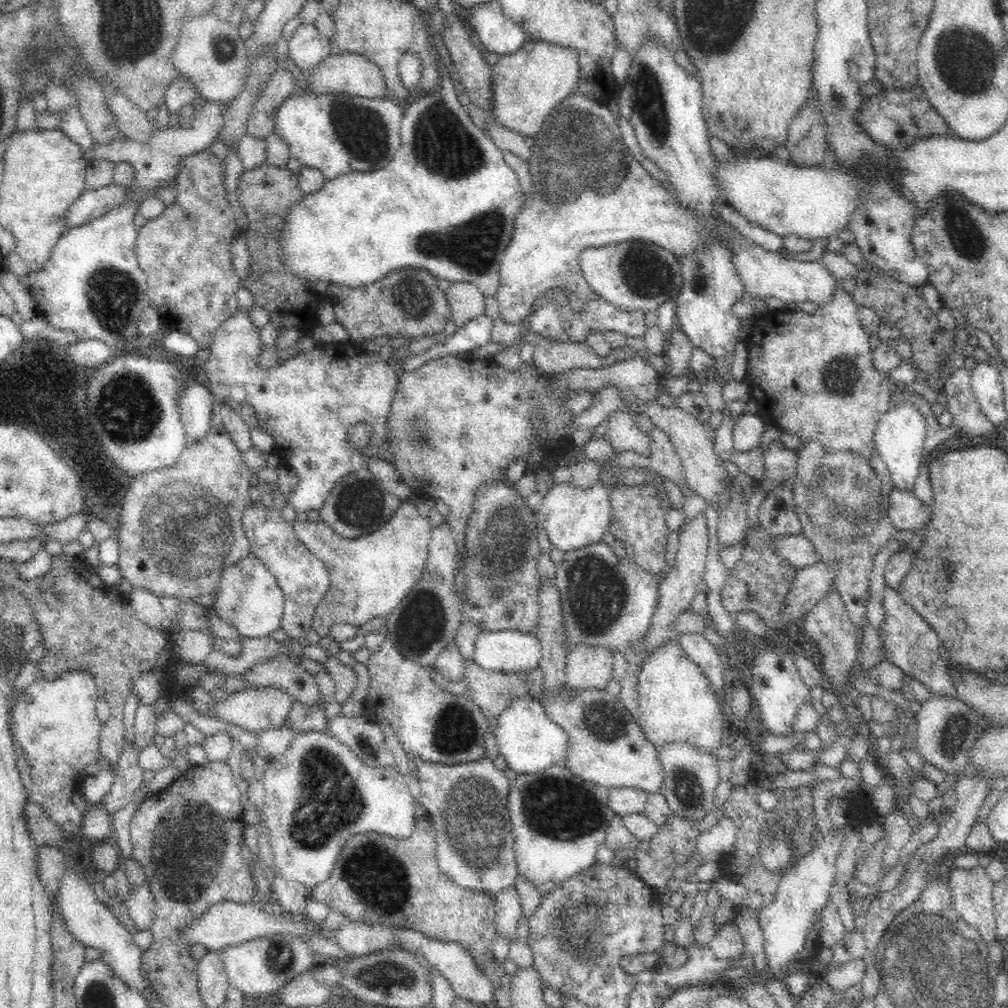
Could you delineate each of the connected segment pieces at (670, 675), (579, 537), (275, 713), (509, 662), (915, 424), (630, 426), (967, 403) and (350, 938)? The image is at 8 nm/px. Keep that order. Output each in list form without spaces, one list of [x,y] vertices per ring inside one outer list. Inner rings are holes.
[[[676,637],[654,656],[645,656],[637,679],[638,715],[646,738],[658,749],[683,742],[696,752],[714,757],[726,743],[724,725],[727,716],[720,710],[720,702],[712,691],[710,681],[695,662],[685,657]]]
[[[599,481],[596,482],[596,486],[592,486],[592,490],[578,490],[567,483],[557,483],[549,490],[537,512],[537,518],[552,549],[566,555],[568,552],[582,550],[584,546],[601,542],[602,534],[609,532],[610,522],[612,522],[609,490],[609,487],[607,489]]]
[[[248,688],[248,690],[236,691],[228,695],[224,700],[217,699],[212,701],[206,709],[208,718],[238,726],[244,732],[254,735],[255,733],[283,726],[287,721],[286,718],[293,702],[294,699],[279,688],[266,688],[266,690],[263,688],[252,688],[252,690],[249,690]]]
[[[482,632],[473,640],[473,661],[486,670],[532,669],[541,660],[541,644],[536,636],[519,632]]]
[[[906,404],[897,409],[890,409],[880,420],[875,432],[876,448],[893,480],[893,488],[910,494],[916,490],[916,480],[920,476],[920,468],[922,468],[925,454],[926,420],[922,416],[920,411]]]
[[[627,409],[612,412],[606,420],[603,432],[603,437],[613,452],[636,452],[641,457],[648,457],[651,454],[649,439],[646,436],[646,432],[636,424],[636,420]]]
[[[958,368],[950,378],[946,379],[946,383],[942,388],[942,395],[948,400],[947,411],[954,417],[952,426],[960,428],[960,433],[977,434],[977,435],[994,435],[998,431],[998,426],[992,424],[986,415],[980,411],[979,403],[974,395],[971,386],[971,372],[965,368]]]
[[[350,922],[336,934],[329,932],[330,938],[336,940],[348,959],[366,956],[390,947],[392,935],[390,928],[378,928],[364,922],[355,922],[355,924]]]

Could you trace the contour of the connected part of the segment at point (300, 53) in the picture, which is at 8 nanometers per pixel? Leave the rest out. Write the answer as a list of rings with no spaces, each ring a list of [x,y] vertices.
[[[302,23],[287,40],[289,56],[302,72],[331,54],[330,42],[321,35],[315,23]]]

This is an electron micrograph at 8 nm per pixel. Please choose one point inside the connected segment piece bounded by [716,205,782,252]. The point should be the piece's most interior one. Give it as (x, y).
(769, 241)

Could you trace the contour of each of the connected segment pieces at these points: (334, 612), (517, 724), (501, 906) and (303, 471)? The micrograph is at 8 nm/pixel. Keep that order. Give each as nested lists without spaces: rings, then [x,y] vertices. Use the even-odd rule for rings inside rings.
[[[407,501],[380,530],[360,538],[344,538],[324,521],[296,519],[293,527],[298,538],[328,569],[328,592],[324,594],[311,624],[311,630],[320,637],[329,636],[332,626],[338,623],[359,627],[373,618],[387,618],[420,580],[433,528],[428,518],[423,518],[416,506]]]
[[[518,698],[504,710],[497,721],[492,734],[499,746],[498,754],[501,752],[508,762],[508,768],[517,775],[540,774],[544,770],[550,770],[552,766],[566,767],[570,737],[546,714],[537,699]]]
[[[515,886],[502,889],[498,896],[494,897],[494,902],[497,935],[503,936],[509,941],[514,940],[517,920],[523,915],[518,889]]]
[[[238,309],[231,314],[231,318],[222,323],[215,333],[211,346],[204,354],[202,368],[210,383],[211,396],[221,408],[227,406],[227,402],[234,410],[240,409],[242,405],[252,408],[257,427],[274,439],[272,453],[282,465],[292,467],[300,477],[299,487],[286,501],[298,513],[320,509],[330,498],[330,492],[338,481],[365,467],[368,458],[376,456],[378,445],[385,445],[385,418],[396,393],[400,374],[396,374],[391,363],[380,360],[376,355],[356,353],[349,342],[319,343],[311,352],[302,353],[294,359],[281,360],[274,366],[262,364],[264,350],[261,329],[252,322],[248,311]],[[358,423],[369,427],[369,439],[363,449],[356,449],[348,439],[348,432]]]

